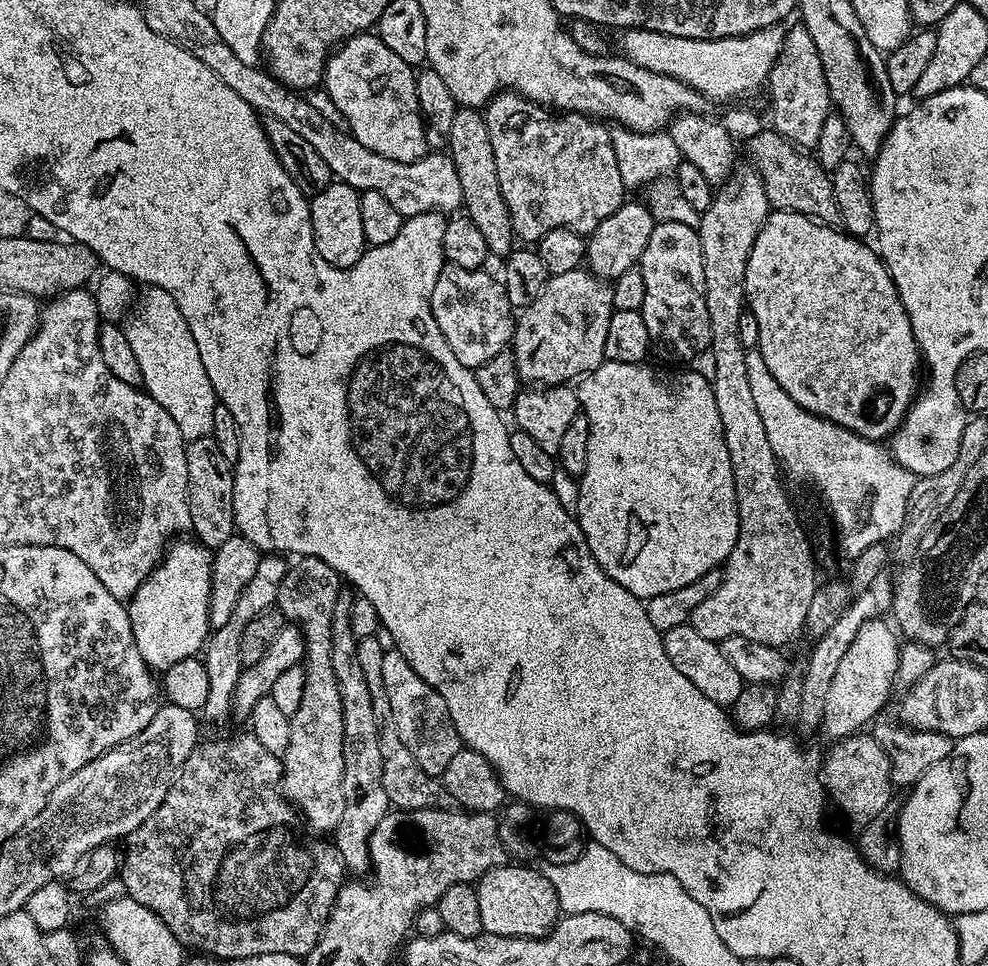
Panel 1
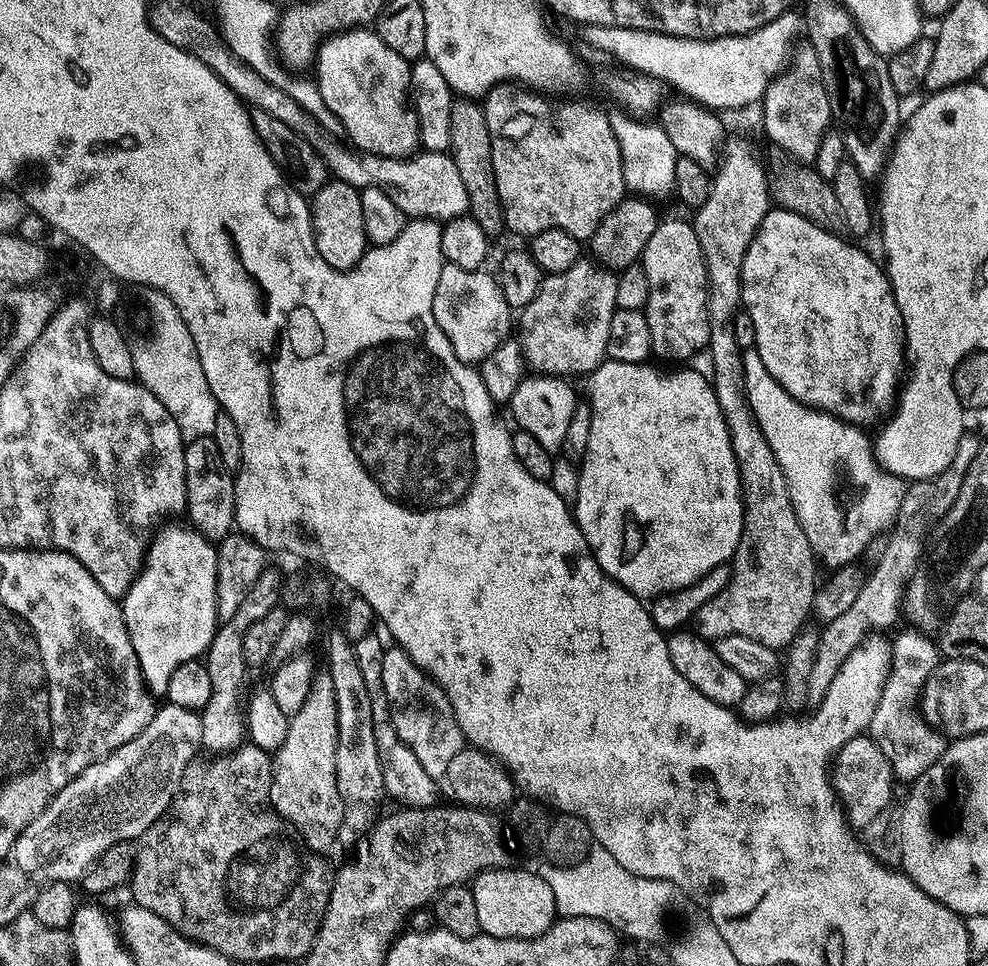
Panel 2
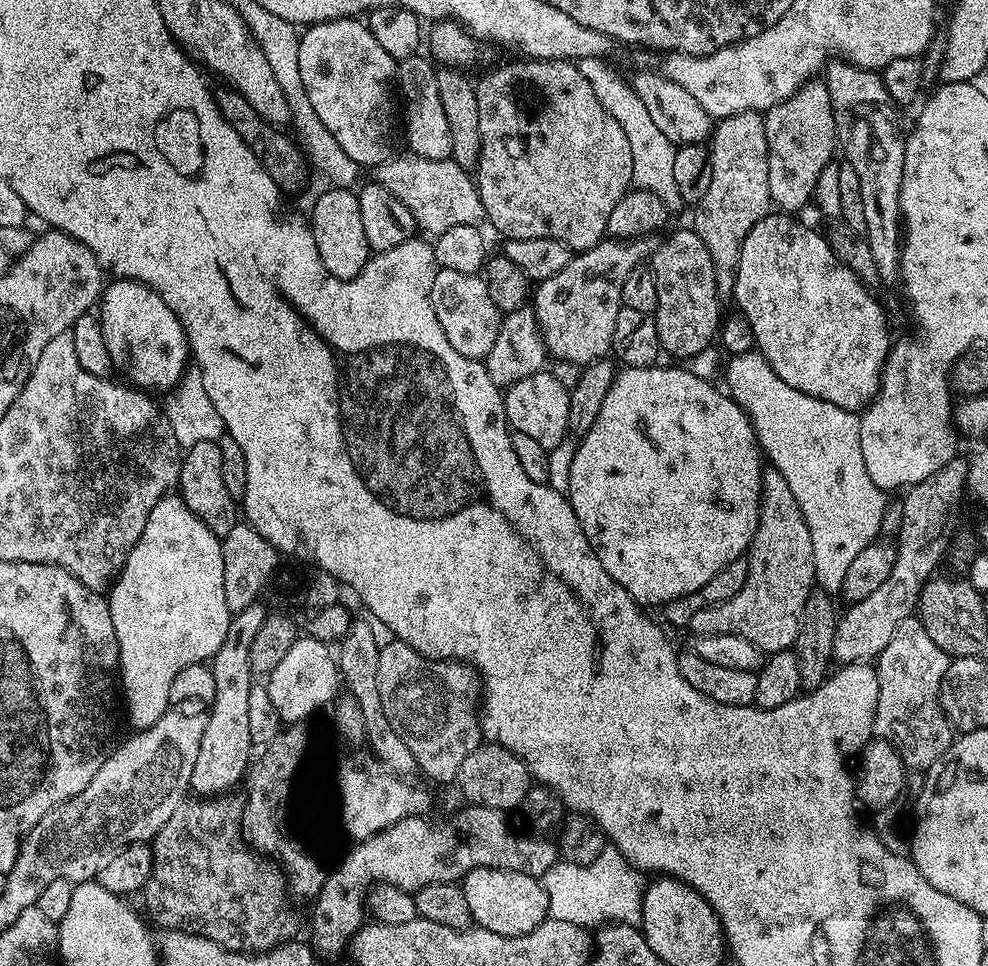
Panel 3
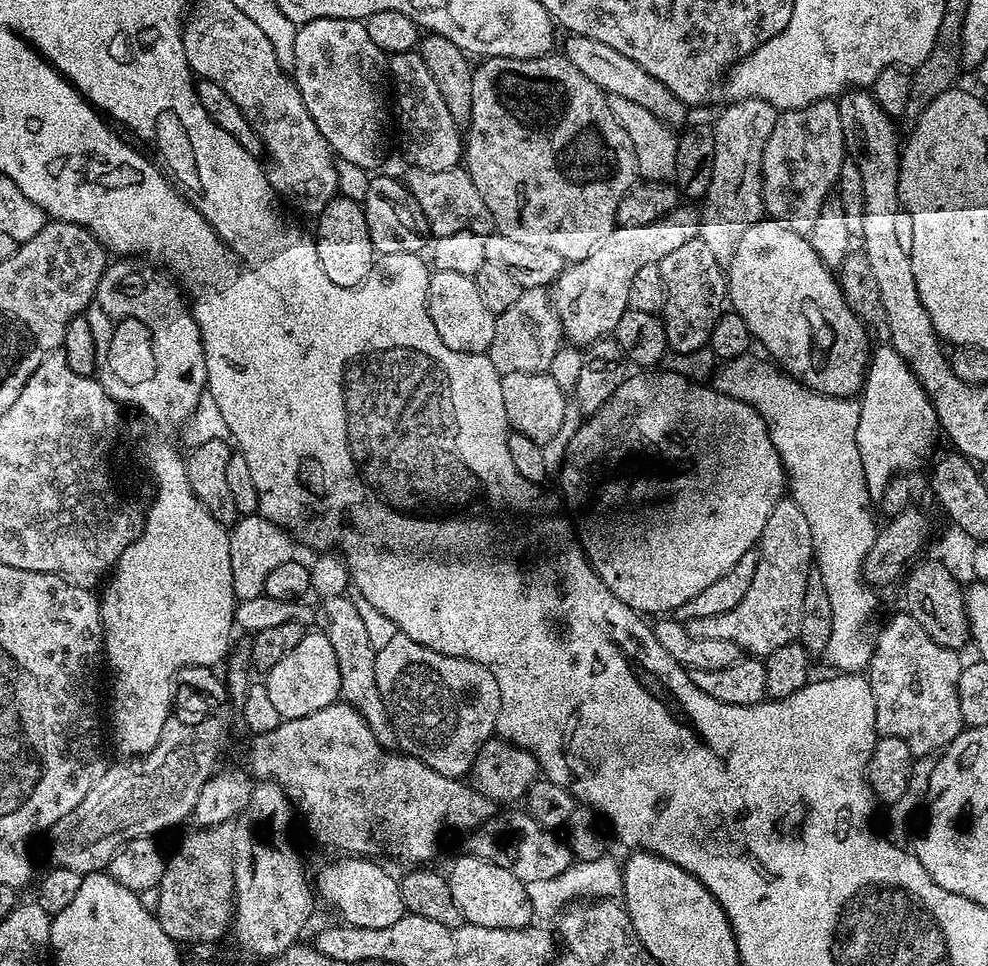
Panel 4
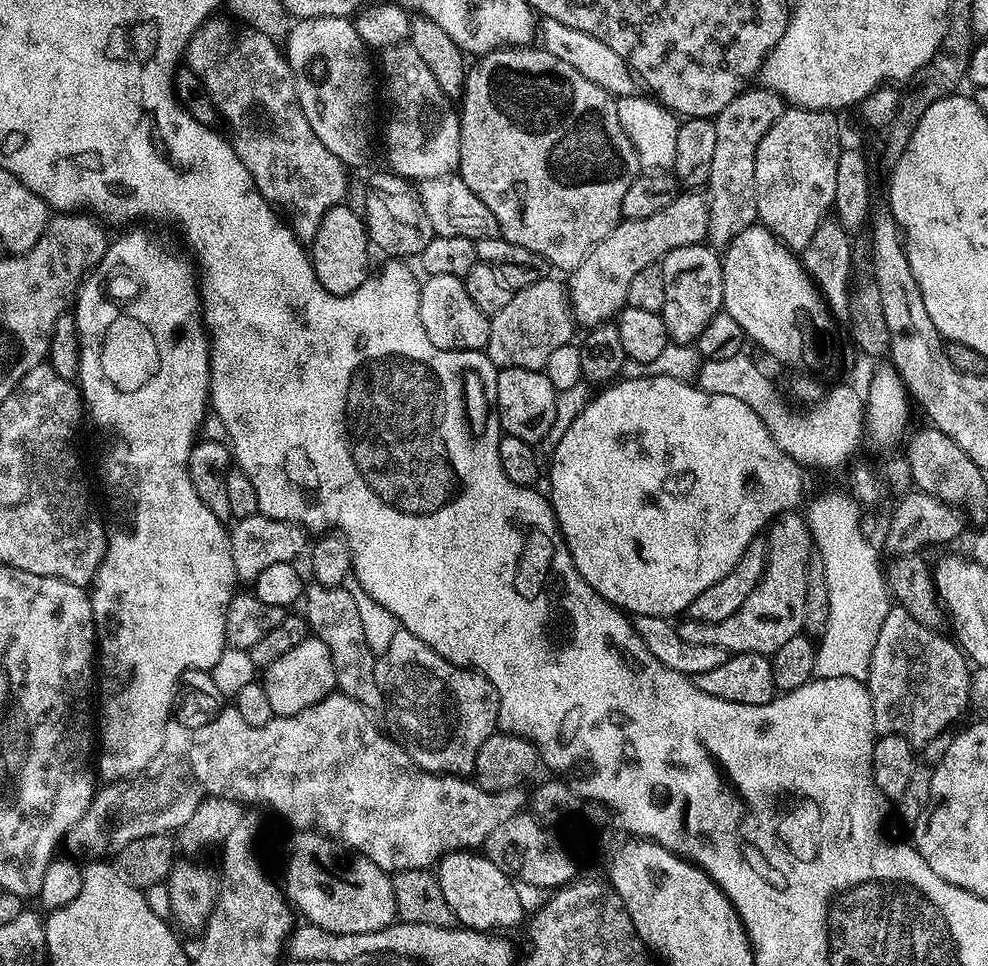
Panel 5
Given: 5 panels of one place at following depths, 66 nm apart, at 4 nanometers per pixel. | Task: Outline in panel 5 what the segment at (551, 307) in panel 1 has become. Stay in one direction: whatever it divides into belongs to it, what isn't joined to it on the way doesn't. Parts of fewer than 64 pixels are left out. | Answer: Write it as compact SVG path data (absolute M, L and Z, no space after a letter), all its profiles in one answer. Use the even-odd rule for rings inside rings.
M684 190L670 202L670 206L658 210L658 214L650 214L650 218L621 219L602 242L598 242L589 250L588 256L578 267L571 269L569 280L566 280L568 298L572 302L572 314L577 325L588 324L595 326L620 315L628 303L630 282L634 274L646 266L663 261L664 255L678 246L694 246L703 244L708 240L708 227L710 226L710 210L708 209L708 196L700 190Z

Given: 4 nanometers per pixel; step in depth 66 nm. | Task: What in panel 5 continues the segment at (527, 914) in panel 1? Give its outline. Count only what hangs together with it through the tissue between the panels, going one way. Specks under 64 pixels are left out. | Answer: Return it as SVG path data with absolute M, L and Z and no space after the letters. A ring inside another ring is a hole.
M472 850L448 852L435 865L434 875L446 902L450 902L450 910L454 910L457 921L465 928L491 933L500 930L496 928L512 928L520 919L525 919L526 911L518 902L512 877L494 866L487 855Z

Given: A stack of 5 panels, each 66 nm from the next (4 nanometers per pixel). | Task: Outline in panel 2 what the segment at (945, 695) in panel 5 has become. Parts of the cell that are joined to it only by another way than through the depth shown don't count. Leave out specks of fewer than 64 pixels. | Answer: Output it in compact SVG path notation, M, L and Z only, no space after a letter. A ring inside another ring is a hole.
M920 630L900 632L896 641L891 641L892 657L889 660L888 677L882 686L882 698L878 698L878 706L874 710L874 718L870 718L866 732L872 741L886 754L892 767L893 777L897 781L915 782L919 776L926 774L938 758L942 758L946 740L937 729L929 726L920 711L920 695L924 693L930 674L936 669L942 657L938 644Z

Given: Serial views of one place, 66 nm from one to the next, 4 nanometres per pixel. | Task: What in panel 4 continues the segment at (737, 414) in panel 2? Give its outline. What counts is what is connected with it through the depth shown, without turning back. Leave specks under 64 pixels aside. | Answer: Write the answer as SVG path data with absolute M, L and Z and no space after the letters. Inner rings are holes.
M746 98L733 100L723 105L725 108L717 114L712 124L714 130L714 174L710 174L708 192L702 197L699 205L700 234L698 239L706 242L710 250L717 254L730 254L738 250L738 242L754 222L764 215L764 175L762 174L762 154L766 150L766 142L770 138L770 130L774 130L778 110L770 106L770 102L762 102L762 98ZM781 498L770 510L766 526L755 549L758 570L742 602L726 614L710 614L710 618L694 618L686 627L692 638L715 638L734 642L741 653L752 658L763 658L774 654L778 646L793 643L802 623L802 602L805 601L808 571L814 567L810 525L802 515L802 510L790 498Z

